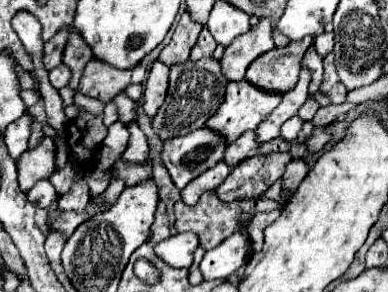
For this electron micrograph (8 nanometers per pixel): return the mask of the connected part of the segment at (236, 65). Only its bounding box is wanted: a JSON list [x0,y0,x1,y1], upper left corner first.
[221,16,275,80]

